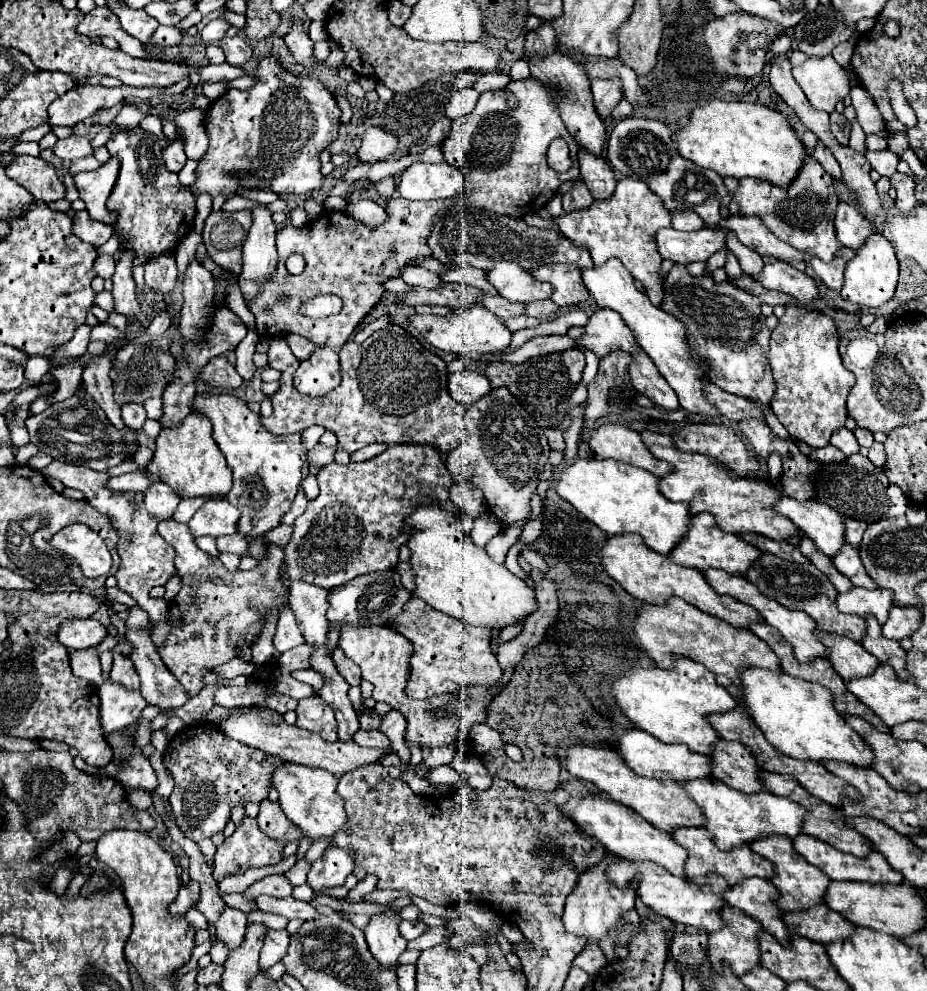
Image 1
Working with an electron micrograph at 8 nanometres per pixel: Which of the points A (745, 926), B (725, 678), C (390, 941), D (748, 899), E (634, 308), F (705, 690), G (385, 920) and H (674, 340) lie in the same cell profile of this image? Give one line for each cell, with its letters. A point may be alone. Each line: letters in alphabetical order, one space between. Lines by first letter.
A
B
C G
D
E H
F

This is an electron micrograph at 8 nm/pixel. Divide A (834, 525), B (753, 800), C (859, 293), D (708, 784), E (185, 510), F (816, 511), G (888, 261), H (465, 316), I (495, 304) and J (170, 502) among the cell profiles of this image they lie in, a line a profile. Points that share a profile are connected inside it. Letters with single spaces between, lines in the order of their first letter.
A F
B D
C G
E
H
I
J

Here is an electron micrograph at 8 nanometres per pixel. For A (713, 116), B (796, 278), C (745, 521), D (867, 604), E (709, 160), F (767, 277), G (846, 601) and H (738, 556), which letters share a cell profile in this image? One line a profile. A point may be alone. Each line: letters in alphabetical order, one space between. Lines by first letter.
A E
B F
C
D G
H

